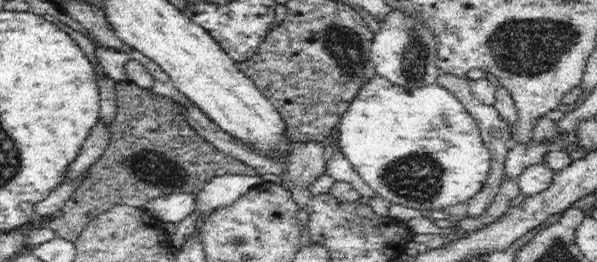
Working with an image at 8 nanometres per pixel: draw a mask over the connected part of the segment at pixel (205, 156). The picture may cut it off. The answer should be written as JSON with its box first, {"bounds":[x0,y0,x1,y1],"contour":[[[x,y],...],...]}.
{"bounds":[53,79,258,244],"contour":[[[125,79],[116,82],[117,111],[111,120],[110,144],[87,171],[87,177],[75,189],[73,197],[61,209],[63,223],[53,225],[57,237],[75,244],[83,229],[95,217],[113,206],[143,208],[157,197],[189,192],[196,197],[200,189],[214,177],[225,174],[255,175],[258,170],[239,158],[219,151],[201,137],[182,114],[179,102],[153,93]]]}

